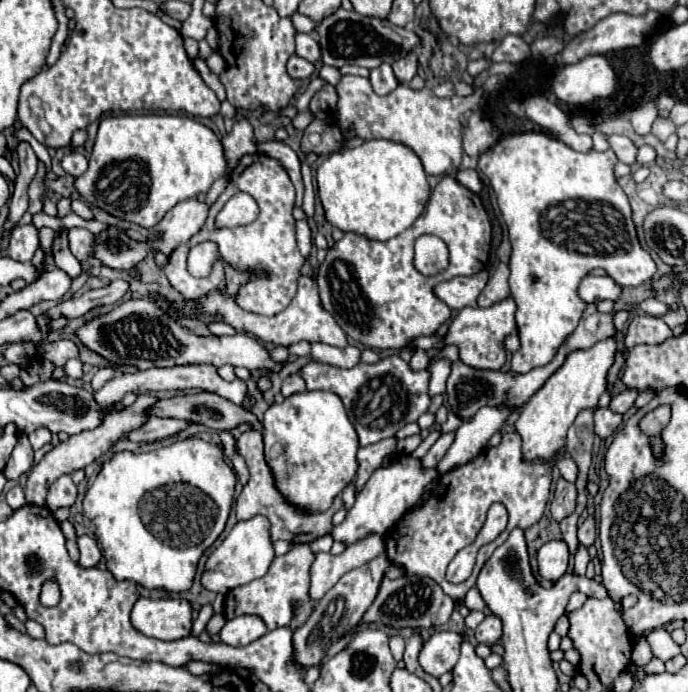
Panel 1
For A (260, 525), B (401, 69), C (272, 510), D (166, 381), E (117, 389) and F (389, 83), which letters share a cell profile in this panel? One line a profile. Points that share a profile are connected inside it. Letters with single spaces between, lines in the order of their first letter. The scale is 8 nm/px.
A
B
C
D E
F

